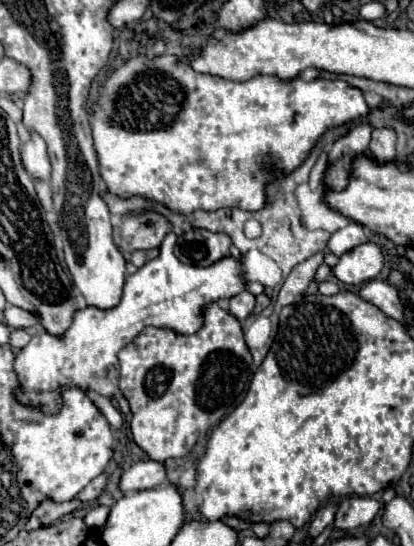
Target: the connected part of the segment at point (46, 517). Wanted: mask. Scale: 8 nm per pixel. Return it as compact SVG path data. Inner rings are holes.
M46 498L42 504L38 504L38 508L30 514L28 522L26 522L26 530L36 530L38 526L50 526L54 522L58 522L60 518L72 514L74 510L78 510L82 506L82 502L78 498L68 500L68 502L54 502L50 498Z

